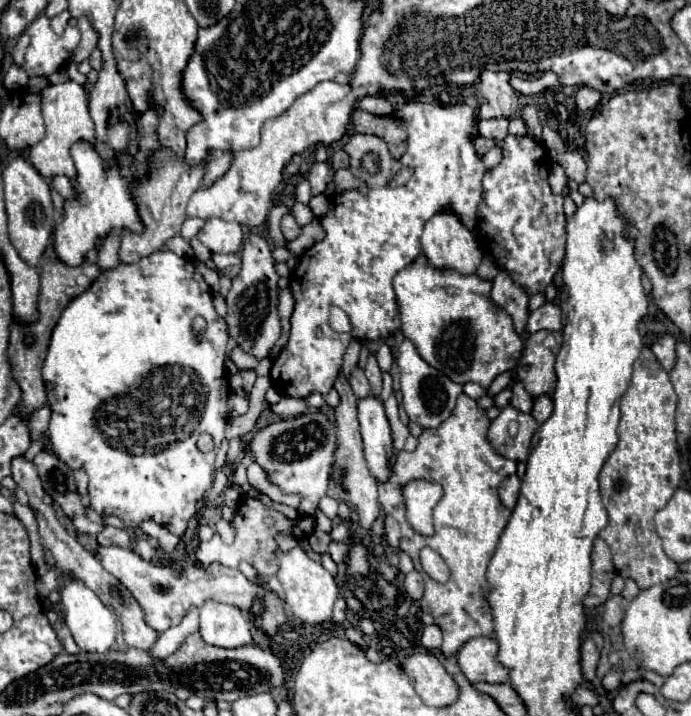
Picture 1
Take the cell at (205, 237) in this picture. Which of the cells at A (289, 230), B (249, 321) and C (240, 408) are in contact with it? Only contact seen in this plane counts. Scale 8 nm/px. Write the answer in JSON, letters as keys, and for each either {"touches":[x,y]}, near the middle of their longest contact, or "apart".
{"A":"apart","B":{"touches":[242,242]},"C":"apart"}

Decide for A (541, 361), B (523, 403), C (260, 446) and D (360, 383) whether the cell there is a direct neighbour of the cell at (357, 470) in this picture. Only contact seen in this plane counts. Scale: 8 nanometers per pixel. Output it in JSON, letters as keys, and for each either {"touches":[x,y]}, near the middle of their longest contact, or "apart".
{"A":"apart","B":"apart","C":{"touches":[335,451]},"D":{"touches":[353,390]}}

